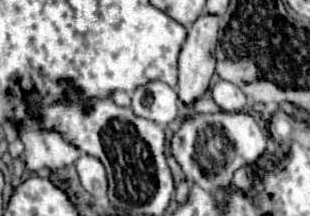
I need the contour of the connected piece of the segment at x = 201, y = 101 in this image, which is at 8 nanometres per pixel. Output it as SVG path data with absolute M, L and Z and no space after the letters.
M203 95L193 105L193 109L200 113L215 113L220 111L220 107L216 105L210 95Z

